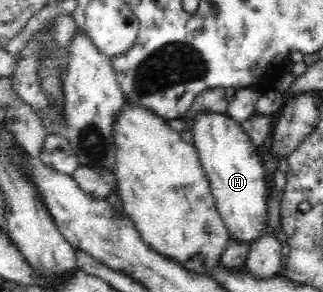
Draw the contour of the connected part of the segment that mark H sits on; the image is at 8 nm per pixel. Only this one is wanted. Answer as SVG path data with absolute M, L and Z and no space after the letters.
M198 112L190 120L193 145L198 155L218 212L231 238L250 245L266 226L266 182L263 173L263 148L259 148L244 132L241 123L226 112Z

